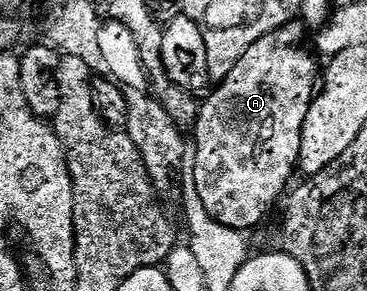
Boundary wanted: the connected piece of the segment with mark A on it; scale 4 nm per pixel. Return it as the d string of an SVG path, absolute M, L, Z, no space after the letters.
M289 22L256 40L254 46L250 46L250 50L238 58L234 70L230 70L226 79L219 81L207 93L208 101L205 99L201 103L194 125L196 165L192 168L190 183L198 190L210 219L243 234L248 232L247 228L258 227L272 203L280 195L280 199L285 195L292 168L294 172L300 163L302 130L306 116L310 114L313 97L318 91L317 57L299 48L304 40L304 32L306 28L303 23Z

